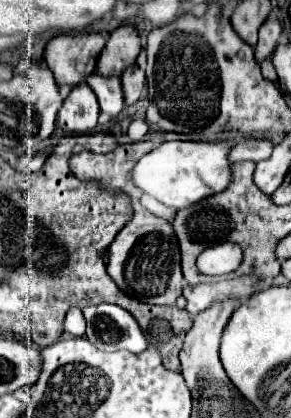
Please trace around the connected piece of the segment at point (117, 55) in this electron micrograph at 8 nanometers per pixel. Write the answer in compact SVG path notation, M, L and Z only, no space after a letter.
M123 25L115 29L97 59L97 73L103 77L121 77L127 67L135 65L139 51L141 41L133 27Z

